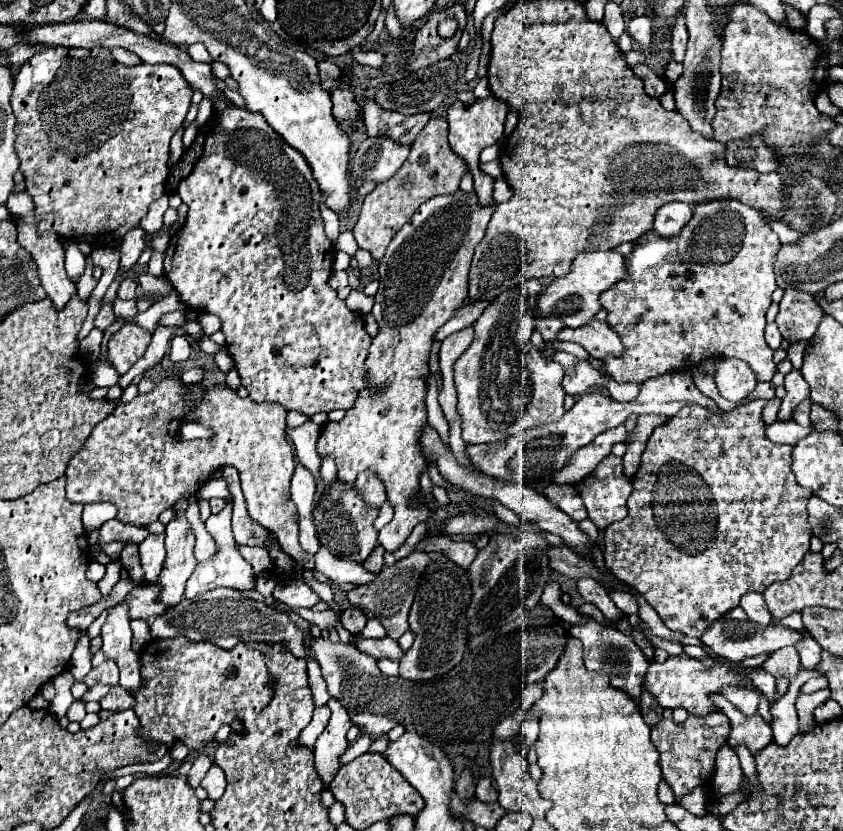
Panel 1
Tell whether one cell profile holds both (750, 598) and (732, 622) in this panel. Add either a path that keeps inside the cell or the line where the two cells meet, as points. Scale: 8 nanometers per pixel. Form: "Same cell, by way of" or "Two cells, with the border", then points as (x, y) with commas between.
Two cells, with the border (740, 606), (743, 608), (743, 611), (748, 615), (749, 619), (752, 619), (753, 621), (760, 623), (761, 625), (767, 626), (772, 621), (772, 618)

